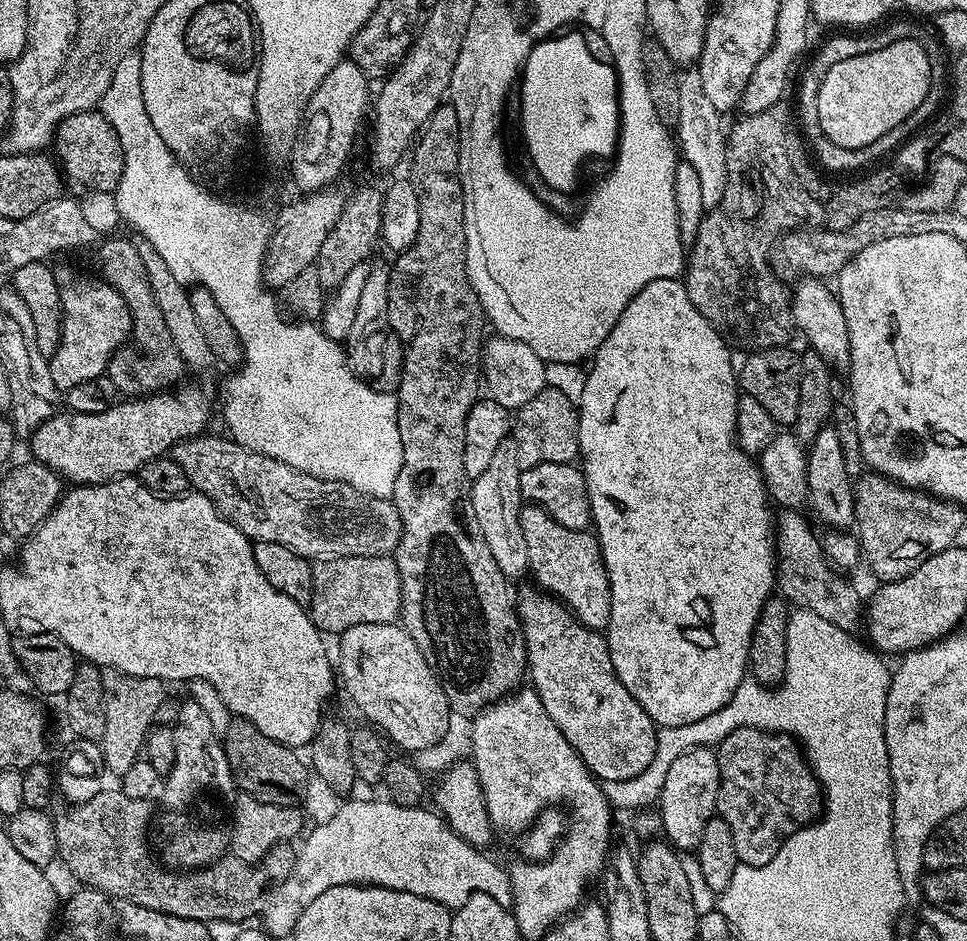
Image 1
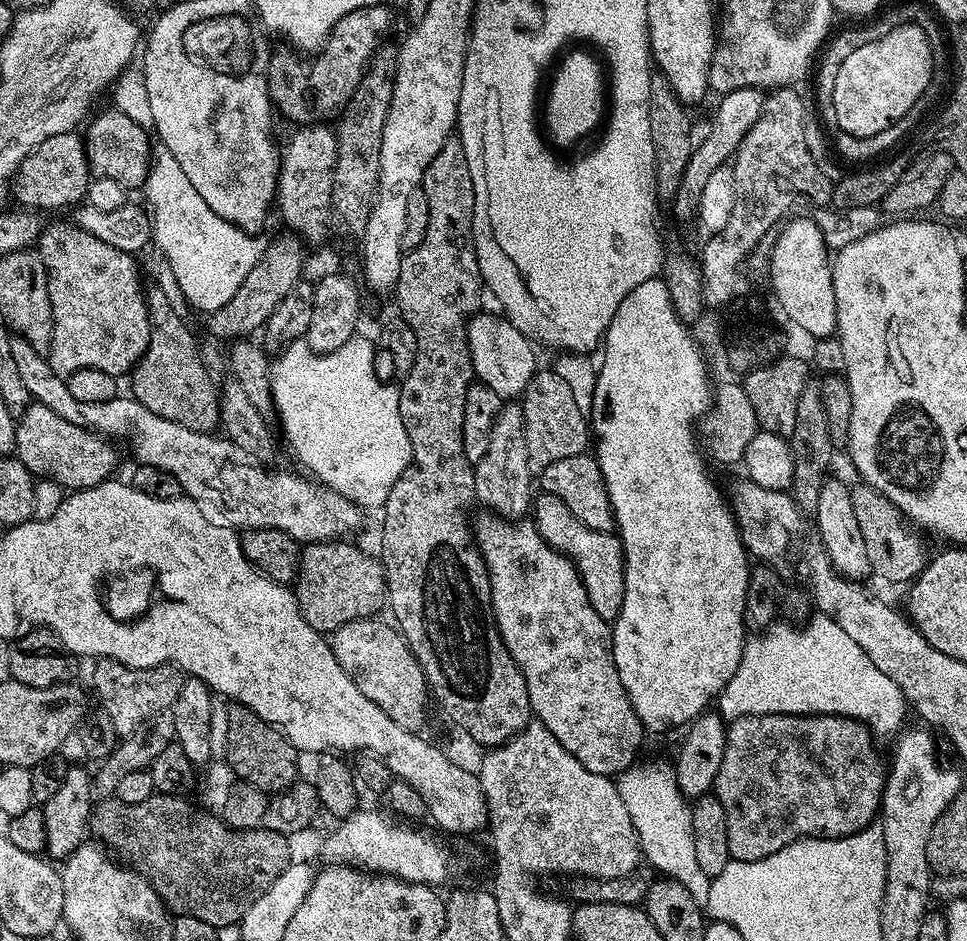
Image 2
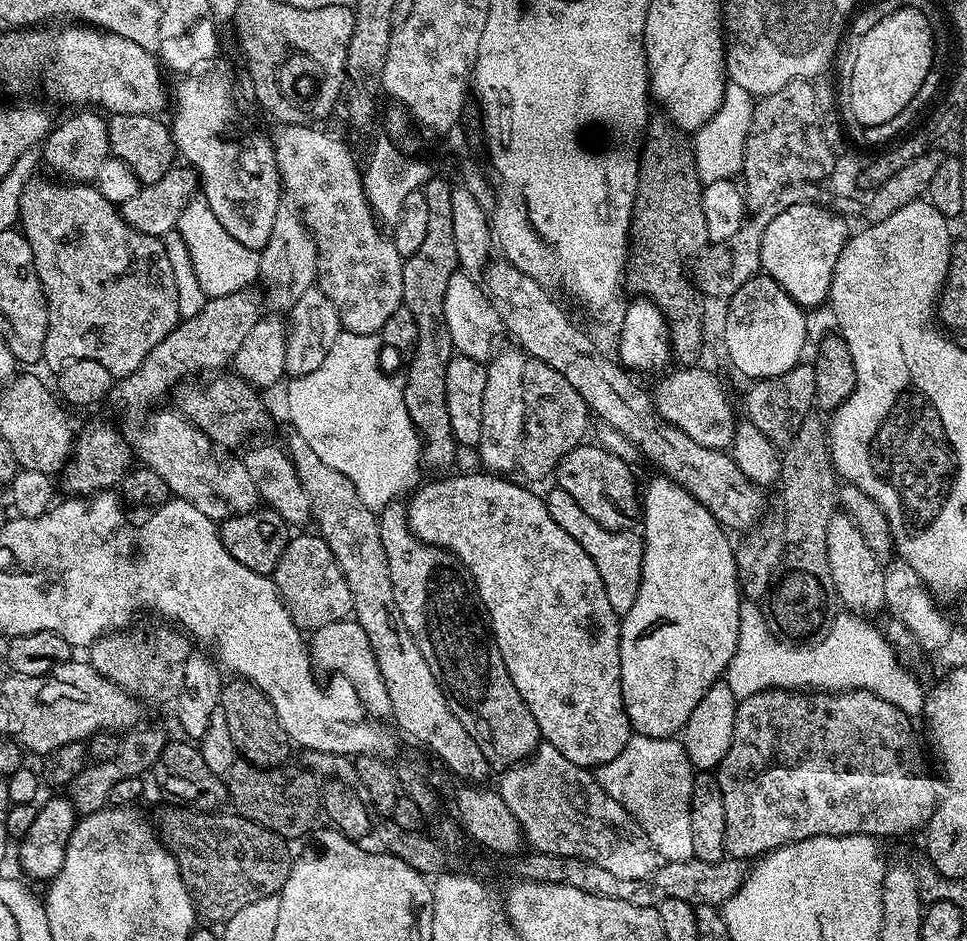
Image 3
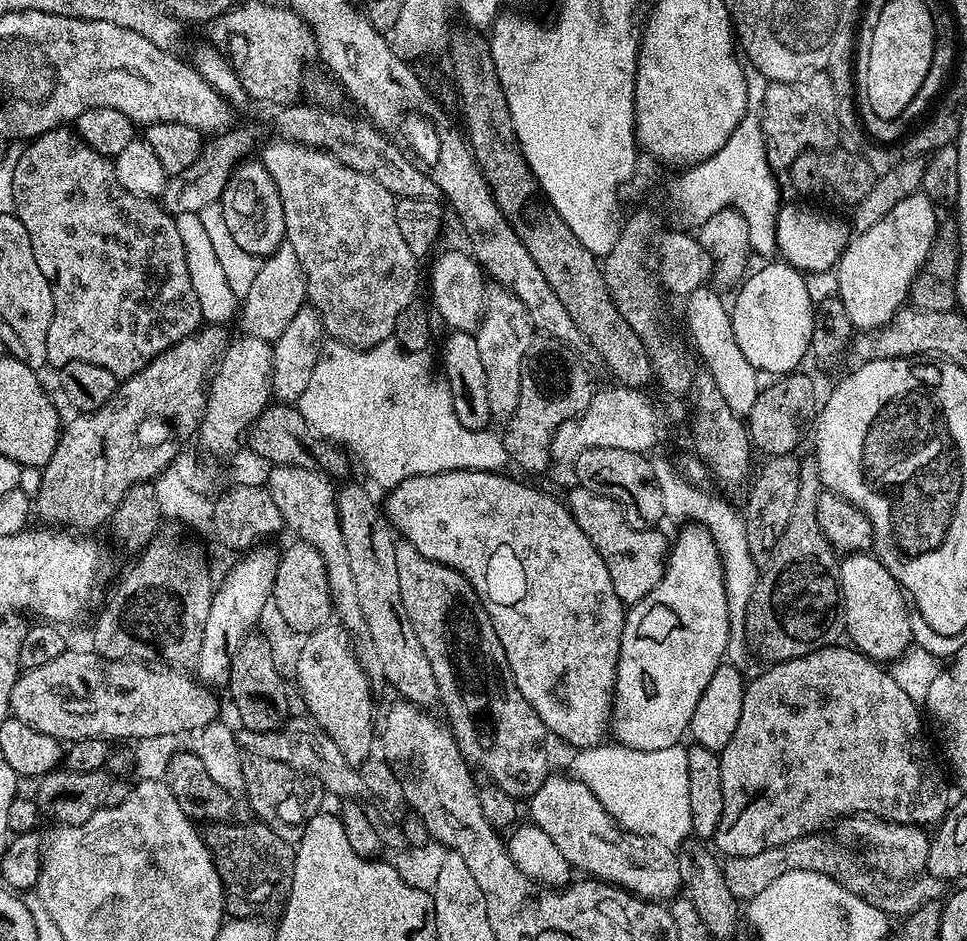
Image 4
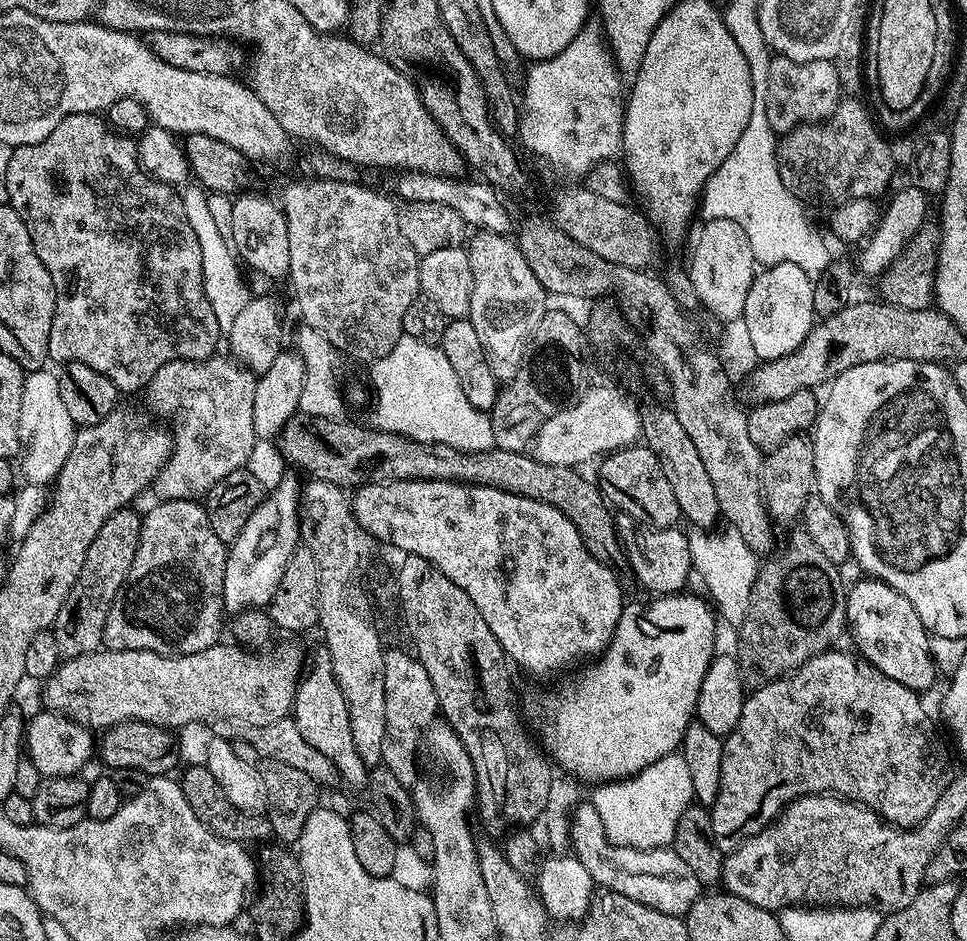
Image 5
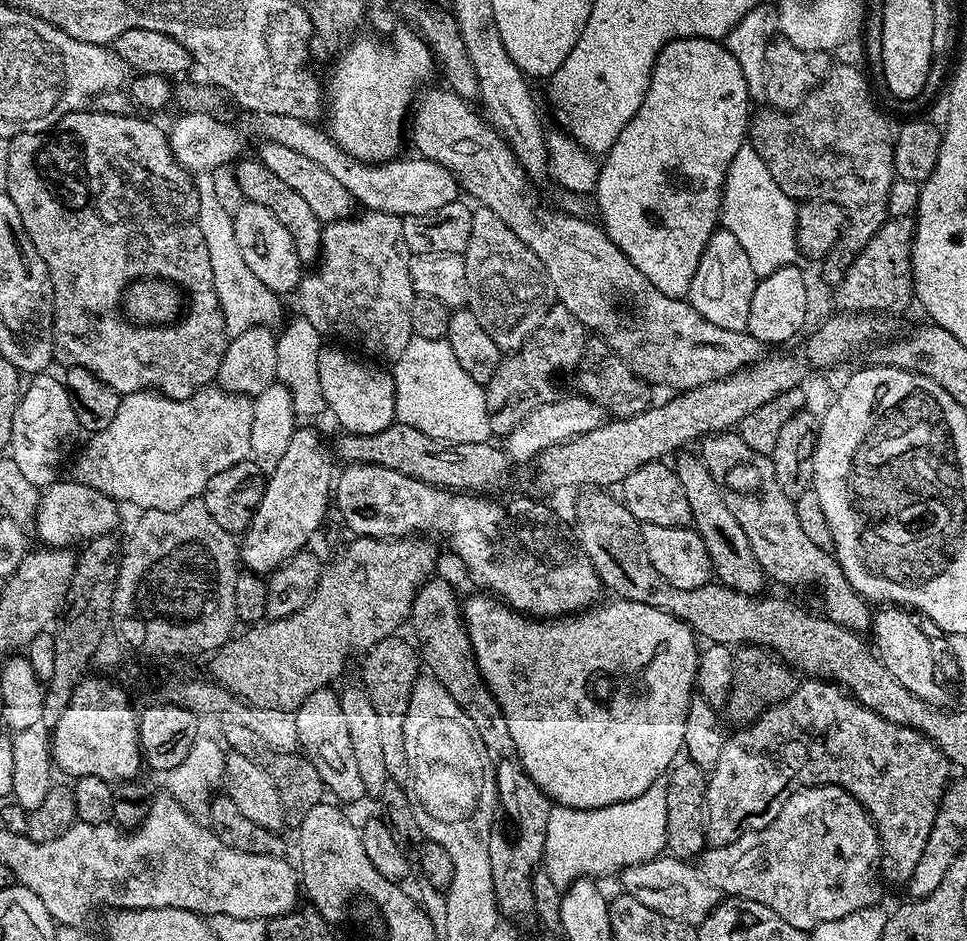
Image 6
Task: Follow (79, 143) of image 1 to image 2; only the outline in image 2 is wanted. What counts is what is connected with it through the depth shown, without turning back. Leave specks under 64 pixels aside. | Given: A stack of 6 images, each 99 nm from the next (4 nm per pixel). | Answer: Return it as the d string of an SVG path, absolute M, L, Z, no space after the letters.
M109 110L101 116L93 115L87 125L88 132L83 133L84 149L88 155L88 167L93 177L105 176L118 182L125 190L143 189L144 180L148 177L148 166L154 155L154 144L148 141L149 133L126 114Z

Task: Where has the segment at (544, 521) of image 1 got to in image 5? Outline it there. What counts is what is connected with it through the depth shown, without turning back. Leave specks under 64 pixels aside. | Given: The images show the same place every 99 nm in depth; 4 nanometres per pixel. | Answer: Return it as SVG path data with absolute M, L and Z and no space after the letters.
M623 514L617 515L615 517L614 523L616 525L616 535L619 536L620 538L620 546L622 549L623 559L626 561L626 564L628 560L629 566L632 567L633 574L636 575L637 582L640 583L641 586L644 587L646 591L652 592L648 594L676 594L676 593L679 593L681 589L683 589L680 587L682 587L683 584L687 582L688 575L692 576L694 572L692 562L691 562L690 546L688 545L687 535L685 535L683 531L680 533L678 530L679 527L676 527L676 526L673 526L670 528L645 528L643 524L637 524L634 517L626 516Z

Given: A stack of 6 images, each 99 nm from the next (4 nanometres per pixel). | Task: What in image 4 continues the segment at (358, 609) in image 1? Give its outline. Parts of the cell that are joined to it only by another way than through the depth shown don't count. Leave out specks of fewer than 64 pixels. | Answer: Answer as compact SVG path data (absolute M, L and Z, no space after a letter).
M292 542L288 549L280 552L278 570L274 574L274 586L272 587L271 603L275 615L281 621L285 621L299 634L307 634L314 630L325 627L329 623L328 619L333 619L334 605L330 586L328 585L328 571L322 562L322 554L314 550L314 546L303 542Z

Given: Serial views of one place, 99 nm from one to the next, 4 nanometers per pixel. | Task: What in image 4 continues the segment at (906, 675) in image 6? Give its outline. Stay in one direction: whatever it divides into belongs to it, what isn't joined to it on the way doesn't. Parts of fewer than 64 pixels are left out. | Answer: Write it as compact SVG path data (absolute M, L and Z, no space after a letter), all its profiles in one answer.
M868 552L848 554L839 561L840 599L844 609L844 630L851 647L877 662L895 662L913 647L912 620L908 617L906 593L898 581Z

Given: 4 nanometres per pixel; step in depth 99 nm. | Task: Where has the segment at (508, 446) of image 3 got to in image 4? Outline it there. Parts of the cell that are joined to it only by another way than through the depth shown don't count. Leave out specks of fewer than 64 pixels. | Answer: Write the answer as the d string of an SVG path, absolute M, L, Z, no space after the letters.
M491 289L485 295L483 318L474 335L485 367L487 405L495 419L506 420L516 412L521 396L522 362L534 339L529 311L508 289Z

